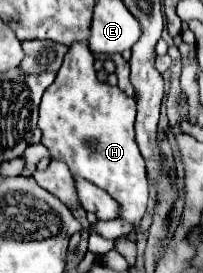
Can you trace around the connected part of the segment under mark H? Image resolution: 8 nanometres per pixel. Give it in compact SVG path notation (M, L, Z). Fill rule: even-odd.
M76 41L70 45L68 53L64 55L64 63L58 69L56 81L44 91L40 103L40 129L42 129L42 143L50 149L54 159L62 159L72 175L84 177L96 187L104 189L116 203L120 205L120 219L126 219L136 229L146 213L148 203L148 181L146 181L146 167L144 157L134 141L134 117L136 117L136 99L126 97L118 87L108 83L100 83L94 71L94 55L90 53L84 41Z

